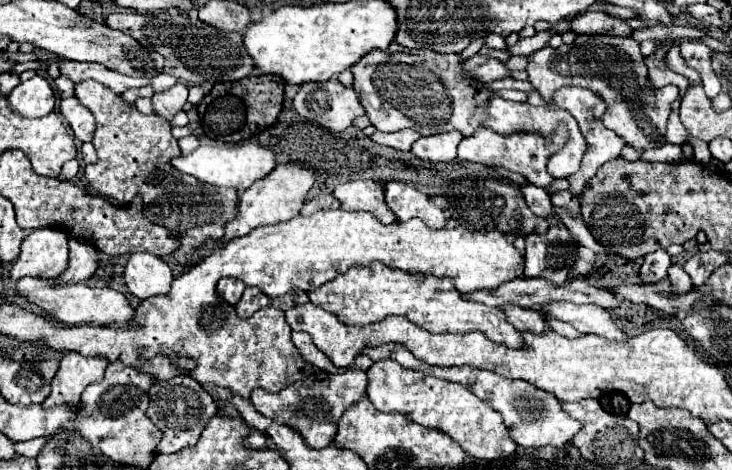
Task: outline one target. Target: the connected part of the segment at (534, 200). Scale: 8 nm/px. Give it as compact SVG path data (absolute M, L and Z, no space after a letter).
M527 184L525 188L521 188L521 192L523 192L525 200L527 200L527 206L529 206L537 216L543 216L543 218L553 216L555 222L561 222L561 216L557 216L555 210L553 210L553 204L551 204L551 198L549 198L547 190L537 188L537 186L533 186L533 184Z

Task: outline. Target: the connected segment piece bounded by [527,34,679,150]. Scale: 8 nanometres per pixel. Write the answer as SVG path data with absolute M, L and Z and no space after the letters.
M577 36L573 44L559 48L545 46L529 54L529 82L537 88L547 104L553 104L553 94L563 86L581 86L599 94L605 102L603 124L619 134L633 148L659 148L665 144L665 124L671 114L669 104L677 98L677 86L653 90L647 80L647 66L639 52L639 42L621 36Z

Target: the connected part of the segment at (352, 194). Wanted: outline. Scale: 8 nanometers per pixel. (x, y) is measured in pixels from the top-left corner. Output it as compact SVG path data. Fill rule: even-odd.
M351 180L351 182L339 184L333 190L333 196L341 202L343 210L371 212L383 224L397 222L395 214L387 208L383 186L375 180Z

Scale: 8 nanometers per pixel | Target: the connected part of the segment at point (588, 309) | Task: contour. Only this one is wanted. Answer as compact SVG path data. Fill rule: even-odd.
M551 302L541 308L541 314L551 314L555 320L569 322L579 332L597 334L607 340L625 340L627 336L613 324L611 314L595 304L571 304L571 302Z

